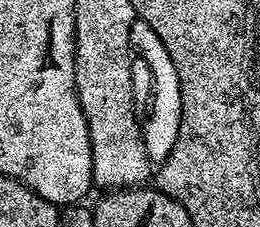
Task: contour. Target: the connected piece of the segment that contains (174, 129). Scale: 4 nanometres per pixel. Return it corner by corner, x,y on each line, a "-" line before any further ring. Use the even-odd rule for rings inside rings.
136,17
129,32
131,52
146,60
153,75
150,102
142,124
142,138
145,143
146,157
152,163
161,163
175,146
176,136
179,135
180,119
182,118
182,84
176,72
176,65
164,47
160,37
142,18

